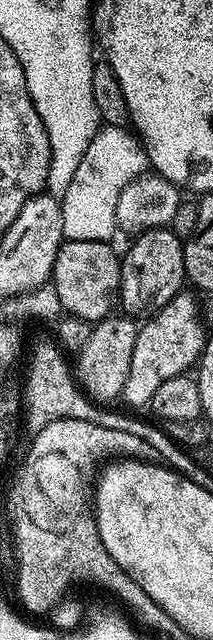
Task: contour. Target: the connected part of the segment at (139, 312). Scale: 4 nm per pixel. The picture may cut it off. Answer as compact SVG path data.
M172 228L148 229L132 238L133 246L121 257L121 291L119 305L128 316L134 319L145 319L157 313L175 295L182 292L187 278L183 267L182 238L173 234Z

